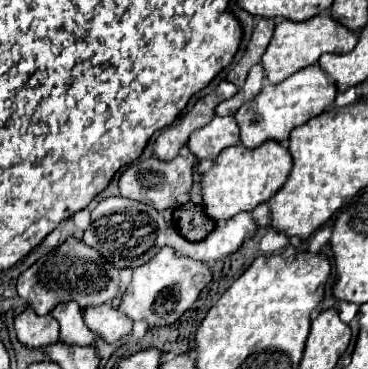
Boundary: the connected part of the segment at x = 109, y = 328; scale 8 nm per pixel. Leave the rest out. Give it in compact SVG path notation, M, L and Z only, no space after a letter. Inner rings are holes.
M99 304L83 310L83 320L105 342L117 342L121 336L131 332L133 322L111 304Z

